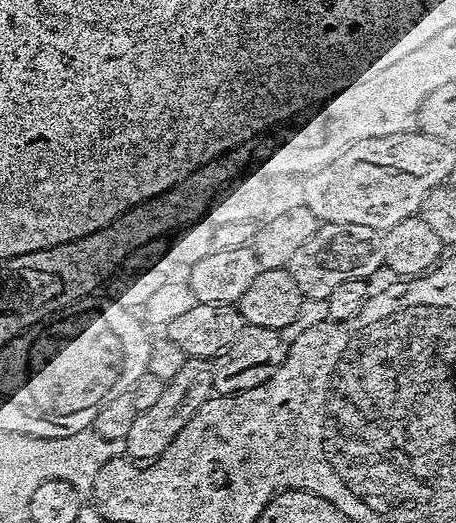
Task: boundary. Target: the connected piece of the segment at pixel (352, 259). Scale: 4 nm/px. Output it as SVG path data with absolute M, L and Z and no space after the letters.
M330 219L314 225L309 234L291 248L283 265L293 277L295 288L306 298L329 298L336 285L368 275L368 270L380 267L382 252L383 240L378 227Z

